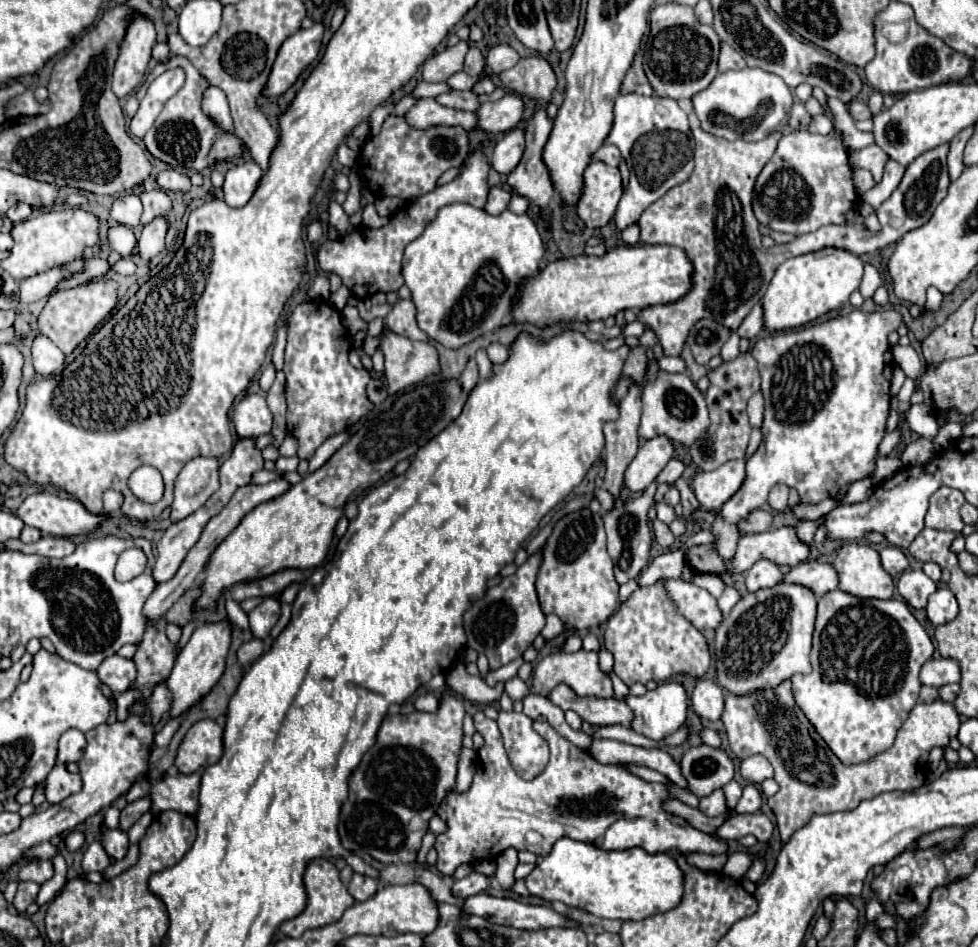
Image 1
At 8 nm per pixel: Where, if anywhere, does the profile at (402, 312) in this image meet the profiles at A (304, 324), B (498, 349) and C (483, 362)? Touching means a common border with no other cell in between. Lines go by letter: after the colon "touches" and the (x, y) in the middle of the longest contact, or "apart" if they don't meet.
A: apart
B: apart
C: apart

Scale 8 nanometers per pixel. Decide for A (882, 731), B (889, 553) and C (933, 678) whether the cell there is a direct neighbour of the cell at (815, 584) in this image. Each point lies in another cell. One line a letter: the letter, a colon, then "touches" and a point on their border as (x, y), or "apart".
A: touches (827, 593)
B: apart
C: apart

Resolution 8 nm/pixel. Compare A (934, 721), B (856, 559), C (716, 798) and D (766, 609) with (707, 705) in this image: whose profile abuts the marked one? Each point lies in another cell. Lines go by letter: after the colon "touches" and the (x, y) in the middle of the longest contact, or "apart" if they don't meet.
A: touches (723, 706)
B: apart
C: apart
D: touches (720, 687)

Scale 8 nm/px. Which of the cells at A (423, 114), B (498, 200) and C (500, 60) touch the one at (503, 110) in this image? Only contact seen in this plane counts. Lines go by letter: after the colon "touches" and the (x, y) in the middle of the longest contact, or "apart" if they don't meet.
A: touches (477, 119)
B: apart
C: apart

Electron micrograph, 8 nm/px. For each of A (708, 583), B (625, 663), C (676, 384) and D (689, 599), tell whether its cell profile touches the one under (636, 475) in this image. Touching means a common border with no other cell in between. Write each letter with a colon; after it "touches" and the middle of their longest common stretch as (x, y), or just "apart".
A: apart
B: apart
C: touches (661, 436)
D: apart

